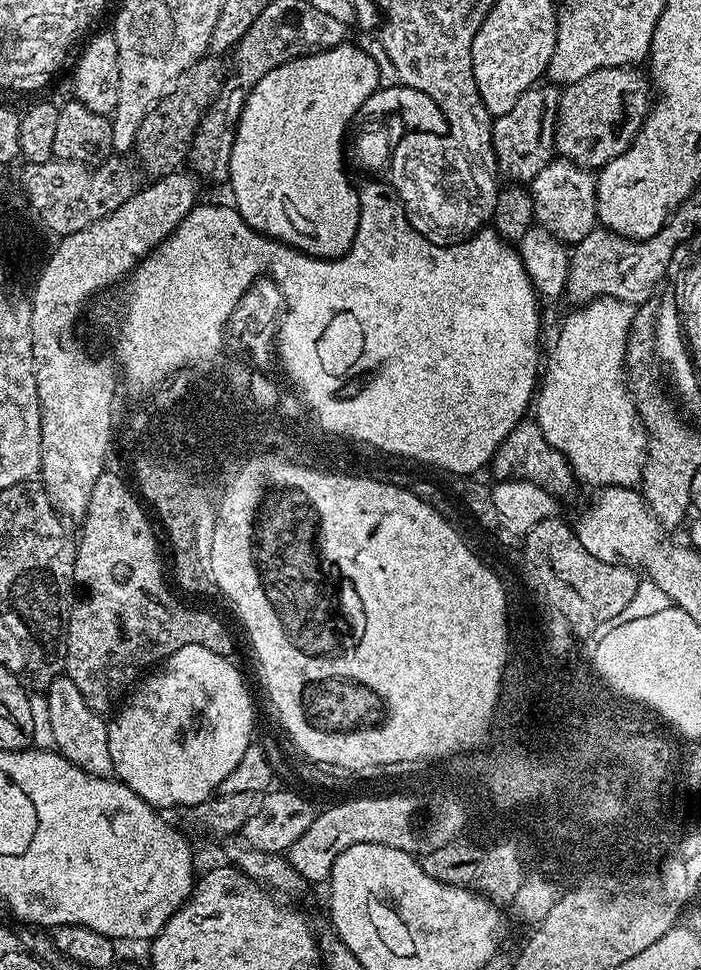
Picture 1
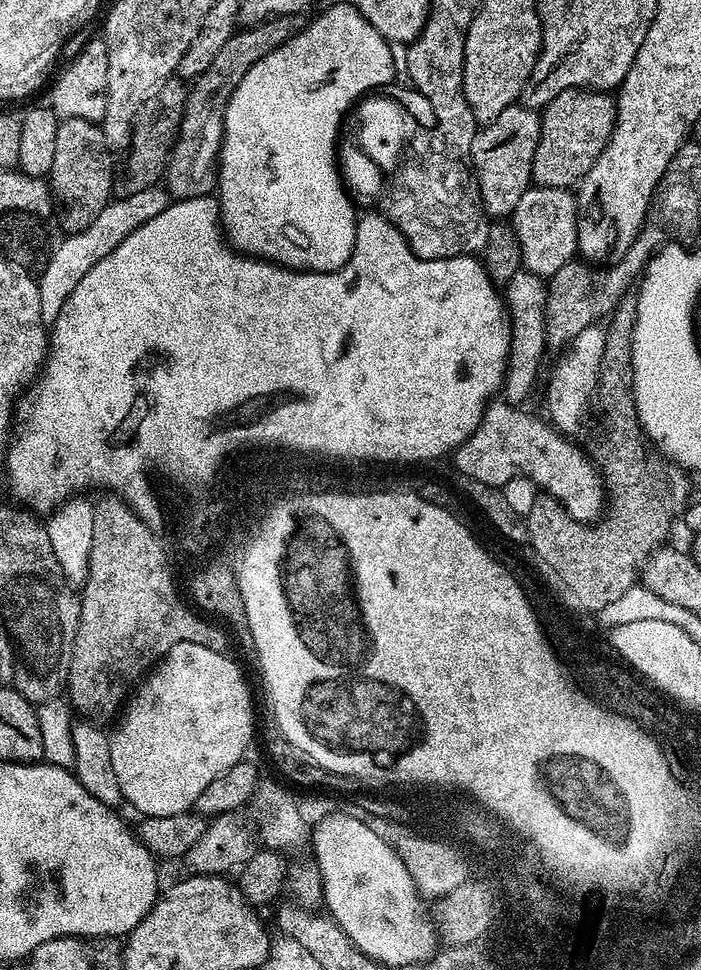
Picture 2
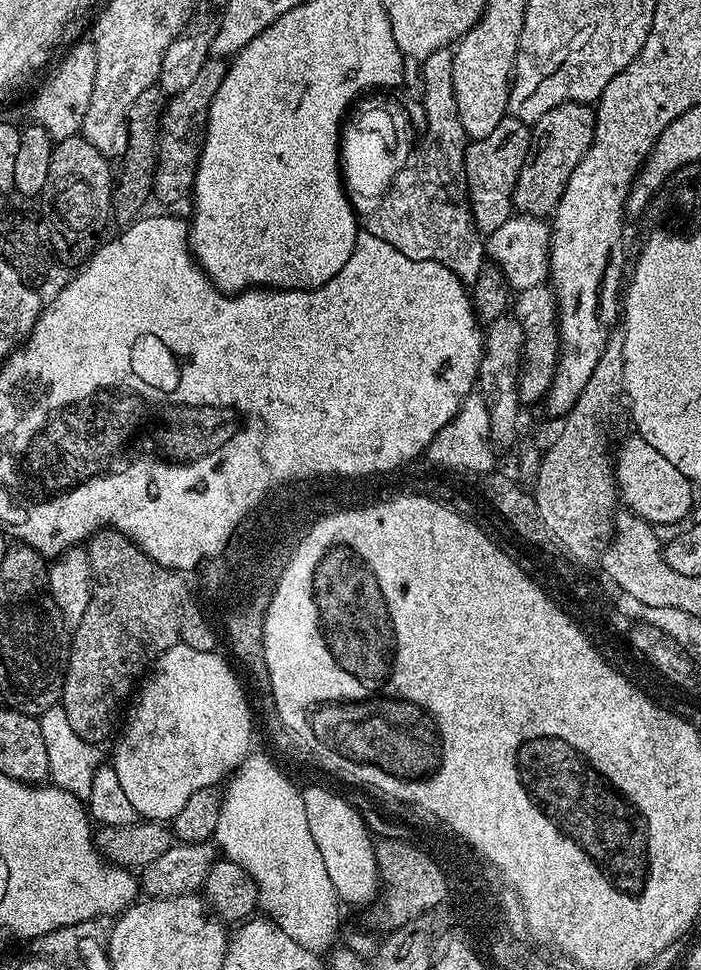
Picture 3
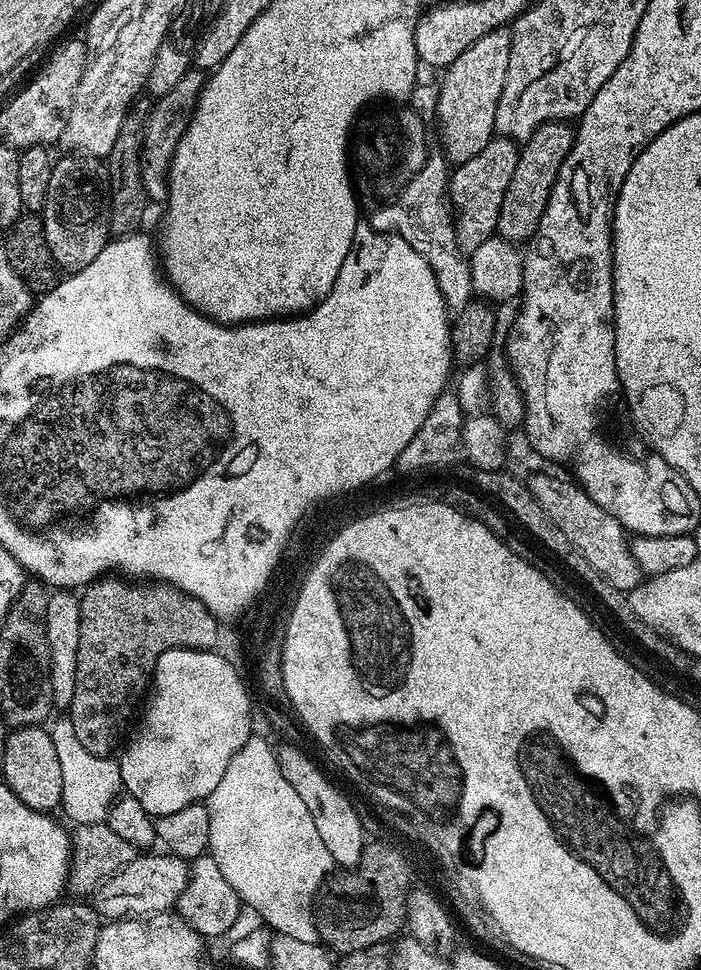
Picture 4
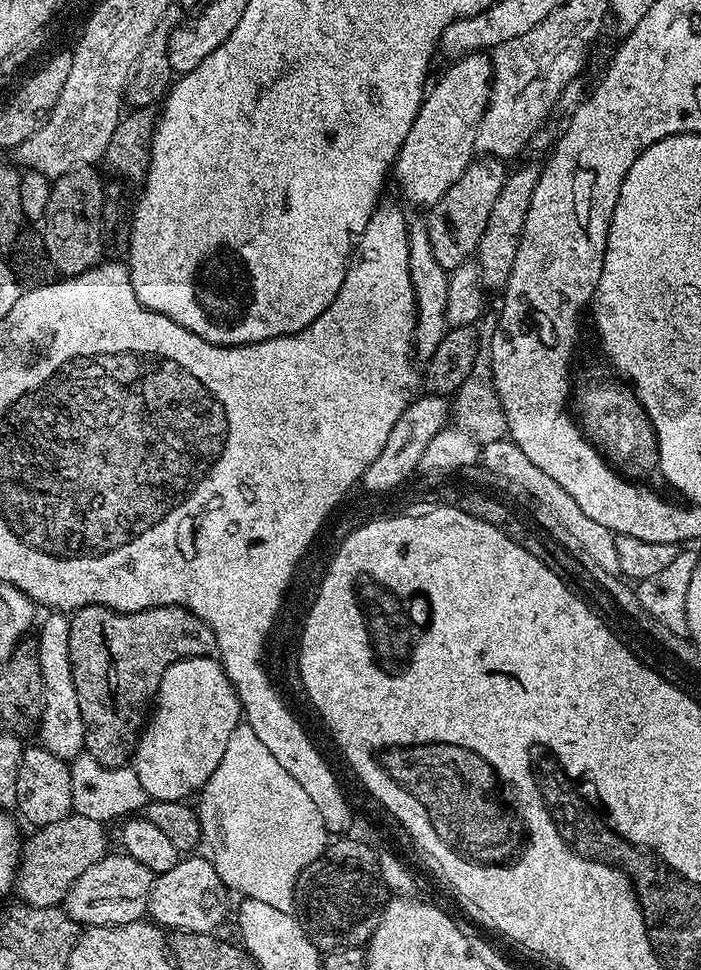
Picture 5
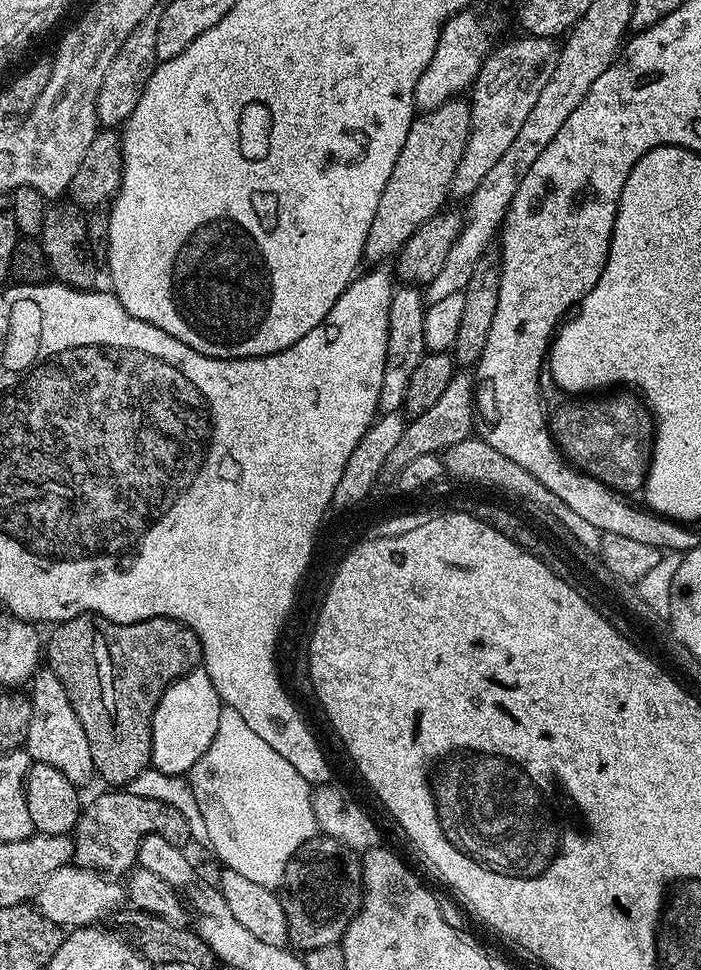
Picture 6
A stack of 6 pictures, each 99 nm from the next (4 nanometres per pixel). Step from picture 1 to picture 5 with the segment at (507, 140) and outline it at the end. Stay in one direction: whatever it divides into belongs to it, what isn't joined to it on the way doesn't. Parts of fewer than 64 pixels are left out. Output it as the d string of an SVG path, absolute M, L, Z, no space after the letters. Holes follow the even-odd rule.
M481 155L479 158L473 159L464 172L464 176L458 178L458 182L454 182L454 186L450 186L450 190L446 190L446 194L442 194L442 198L438 198L438 202L427 209L426 227L430 238L430 250L434 250L434 258L438 258L438 266L451 270L469 263L475 257L476 247L482 238L482 230L486 230L490 210L498 198L498 190L502 190L505 175L505 161L498 160L495 156Z

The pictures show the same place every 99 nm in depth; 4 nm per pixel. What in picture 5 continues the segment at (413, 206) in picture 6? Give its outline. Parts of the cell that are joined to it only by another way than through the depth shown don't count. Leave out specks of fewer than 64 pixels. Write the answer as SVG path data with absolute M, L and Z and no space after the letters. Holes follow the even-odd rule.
M469 52L451 61L452 64L436 80L436 85L427 89L424 101L420 104L418 114L414 118L414 126L410 126L410 134L406 134L406 142L402 142L400 153L396 156L394 178L408 204L417 204L421 210L427 210L464 176L464 172L477 155L476 135L478 122L482 122L482 114L488 105L492 89L492 57L484 52Z

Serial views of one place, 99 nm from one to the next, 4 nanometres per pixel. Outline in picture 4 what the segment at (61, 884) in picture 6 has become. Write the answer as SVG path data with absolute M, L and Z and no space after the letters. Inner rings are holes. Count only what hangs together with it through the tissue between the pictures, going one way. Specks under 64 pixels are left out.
M152 854L137 855L136 860L130 862L130 866L118 870L118 874L114 874L95 889L94 907L105 921L143 918L153 916L155 912L169 911L182 894L182 890L186 890L189 861L171 854L148 855Z

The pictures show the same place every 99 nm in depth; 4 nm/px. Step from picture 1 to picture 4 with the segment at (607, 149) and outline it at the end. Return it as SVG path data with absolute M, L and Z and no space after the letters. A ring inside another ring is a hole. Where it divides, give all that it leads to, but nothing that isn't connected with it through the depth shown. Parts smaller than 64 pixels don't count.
M551 120L528 140L523 141L520 148L518 166L514 166L514 174L510 178L510 186L506 186L506 194L502 194L502 210L498 210L496 230L499 239L509 240L511 244L520 246L532 239L536 227L550 198L550 190L554 190L554 182L558 178L558 170L572 149L574 128L571 123L563 120Z

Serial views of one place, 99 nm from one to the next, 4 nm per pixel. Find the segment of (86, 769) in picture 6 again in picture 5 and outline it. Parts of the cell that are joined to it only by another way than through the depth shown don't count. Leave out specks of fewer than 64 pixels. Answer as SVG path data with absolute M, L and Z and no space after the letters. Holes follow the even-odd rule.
M56 610L38 624L40 636L35 637L36 657L42 672L42 718L38 729L39 743L50 754L73 761L85 751L84 719L78 710L78 690L74 690L74 672L70 666L70 619L63 611Z

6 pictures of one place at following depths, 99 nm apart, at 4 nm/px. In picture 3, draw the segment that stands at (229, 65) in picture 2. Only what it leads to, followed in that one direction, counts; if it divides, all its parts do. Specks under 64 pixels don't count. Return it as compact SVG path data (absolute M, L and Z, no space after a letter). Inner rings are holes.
M209 58L206 66L195 76L190 86L178 94L167 97L164 113L160 119L160 155L156 162L156 176L153 178L155 199L164 204L176 204L189 199L196 184L196 167L200 161L200 146L210 114L210 102L226 78L229 61L224 58Z

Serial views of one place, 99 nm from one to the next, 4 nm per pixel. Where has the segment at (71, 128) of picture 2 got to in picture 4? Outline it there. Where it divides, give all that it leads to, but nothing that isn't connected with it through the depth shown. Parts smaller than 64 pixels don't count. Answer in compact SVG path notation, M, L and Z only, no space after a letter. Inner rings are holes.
M64 154L64 156L55 161L52 166L52 173L50 174L50 186L46 190L46 198L44 209L42 211L42 219L44 222L44 229L46 230L46 242L50 242L50 254L54 254L56 259L57 269L63 270L65 273L71 274L82 270L86 266L90 266L90 262L94 262L94 258L98 258L98 254L102 254L102 250L107 246L110 239L111 230L111 202L109 200L109 182L107 167L99 159L85 156L83 154Z

